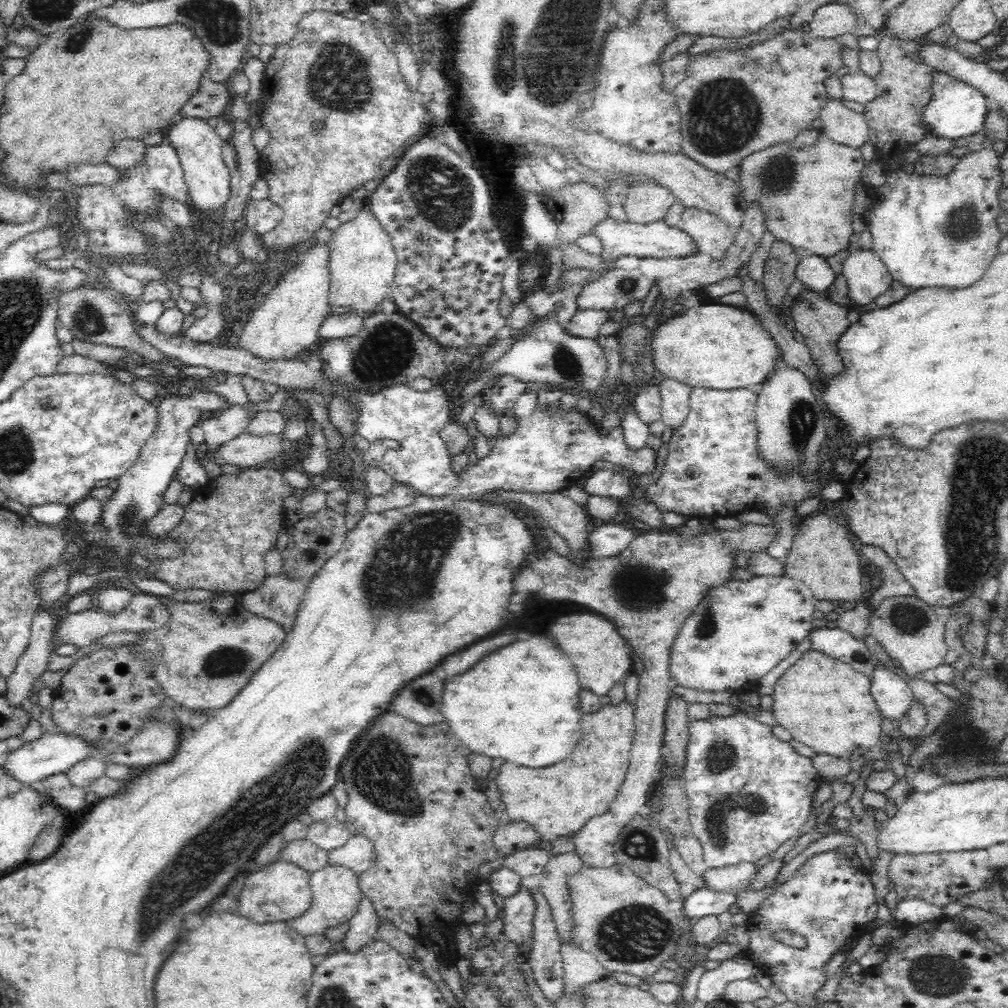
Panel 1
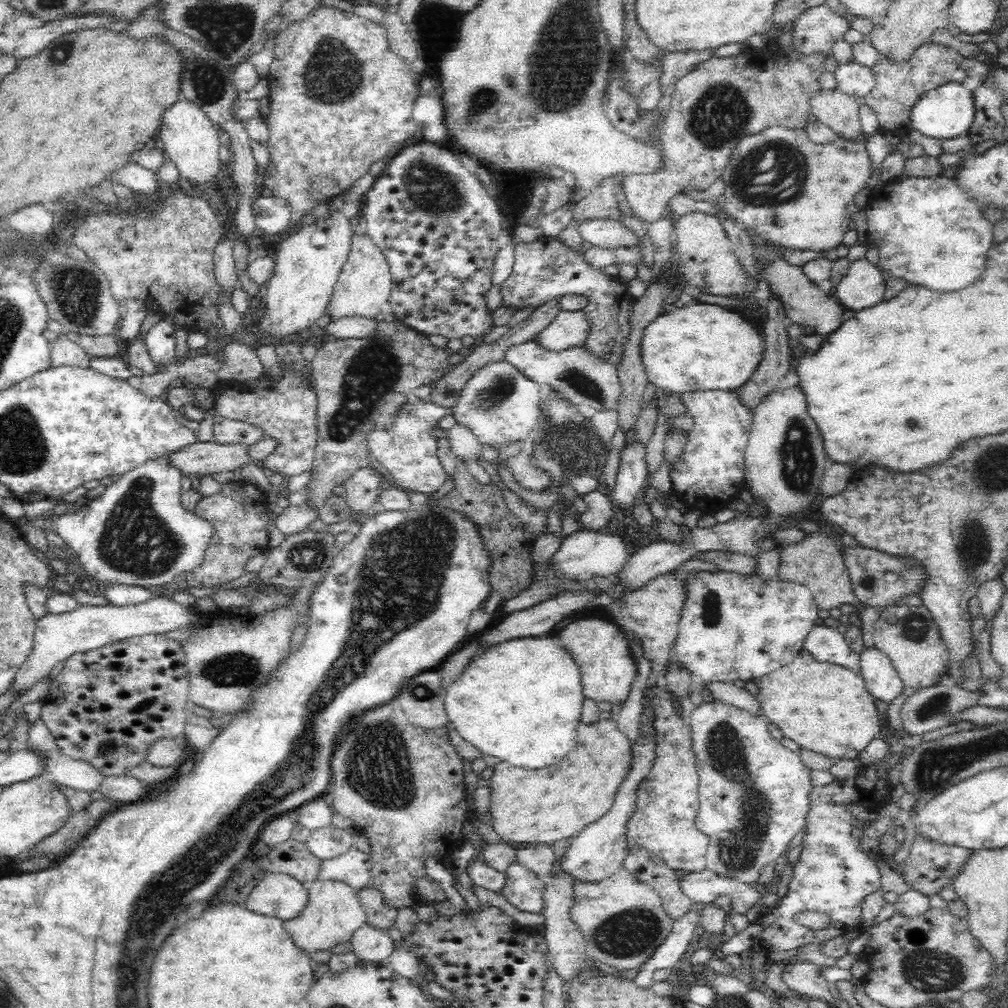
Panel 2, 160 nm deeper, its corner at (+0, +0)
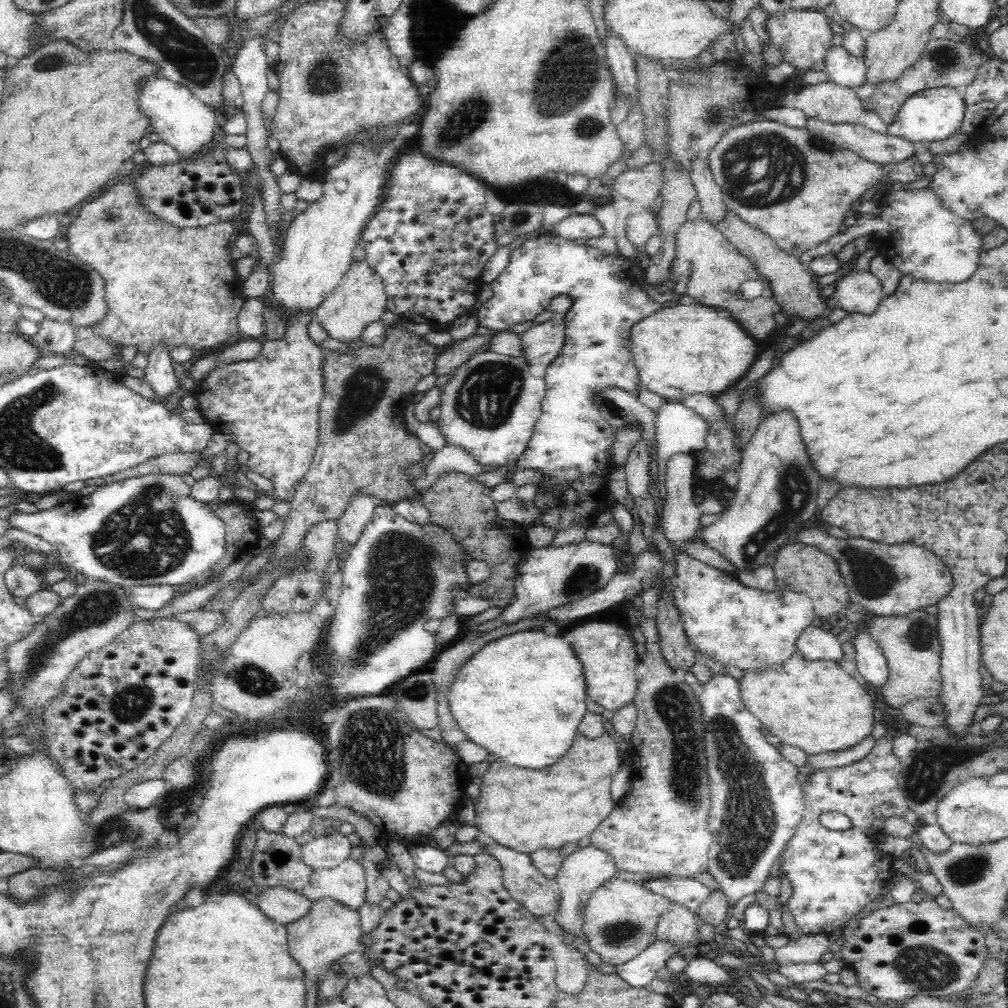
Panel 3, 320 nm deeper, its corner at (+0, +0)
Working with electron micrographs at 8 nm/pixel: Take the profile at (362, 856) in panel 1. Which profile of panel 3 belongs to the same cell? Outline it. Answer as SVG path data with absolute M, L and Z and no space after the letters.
M348 857L334 868L313 871L308 889L303 893L310 901L332 897L358 910L363 906L366 874L359 860Z

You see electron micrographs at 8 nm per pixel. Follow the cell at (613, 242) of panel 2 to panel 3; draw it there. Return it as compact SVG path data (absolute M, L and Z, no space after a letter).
M572 214L558 222L553 233L572 242L581 238L588 241L592 238L603 238L605 229L602 227L602 223L592 215Z

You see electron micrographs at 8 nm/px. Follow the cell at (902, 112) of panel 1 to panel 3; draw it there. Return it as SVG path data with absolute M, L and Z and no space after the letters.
M931 38L921 57L902 75L894 80L880 81L878 86L874 86L874 92L868 98L868 105L871 105L872 110L876 111L886 124L892 124L907 98L929 88L970 86L976 78L980 65L984 64L987 59L985 54L966 43L954 42L946 38Z

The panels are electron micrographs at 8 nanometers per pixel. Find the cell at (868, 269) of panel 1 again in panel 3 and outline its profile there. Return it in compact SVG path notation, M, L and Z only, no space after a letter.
M851 270L837 281L830 297L833 307L870 316L885 299L882 283L870 270Z

